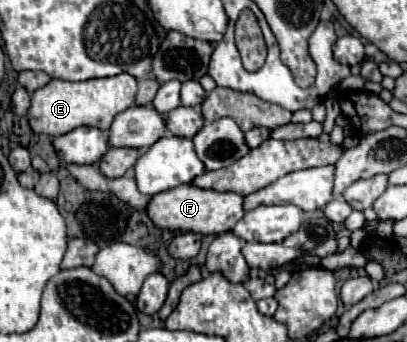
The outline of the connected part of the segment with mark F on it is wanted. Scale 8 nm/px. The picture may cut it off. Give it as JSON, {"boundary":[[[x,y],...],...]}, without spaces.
{"boundary":[[[193,184],[177,186],[175,190],[167,190],[167,194],[155,194],[151,198],[147,212],[155,226],[169,228],[169,230],[181,230],[181,232],[197,232],[197,234],[221,234],[235,228],[235,224],[245,214],[245,196],[237,192],[217,192],[217,190],[205,190],[197,188]]]}

